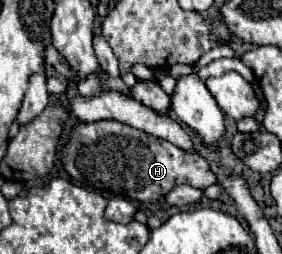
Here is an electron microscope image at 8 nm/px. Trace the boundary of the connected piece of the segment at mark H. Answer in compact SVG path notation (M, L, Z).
M115 120L73 126L69 142L61 148L59 160L65 172L81 186L105 198L125 196L145 204L165 198L175 186L185 182L195 188L207 188L217 182L217 176L199 154L185 154L167 140L149 136L147 132Z

